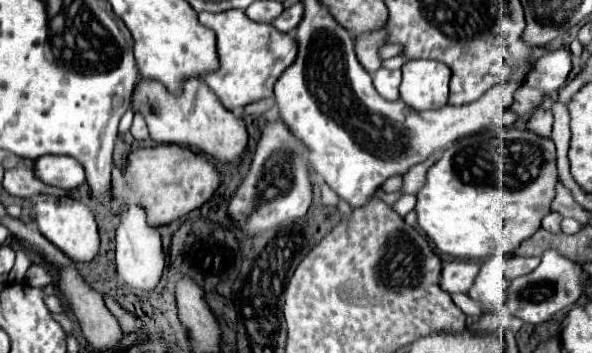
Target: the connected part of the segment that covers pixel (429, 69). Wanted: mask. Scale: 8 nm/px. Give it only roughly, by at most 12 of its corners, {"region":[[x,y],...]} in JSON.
{"region":[[402,65],[400,99],[412,109],[448,103],[450,69]]}

